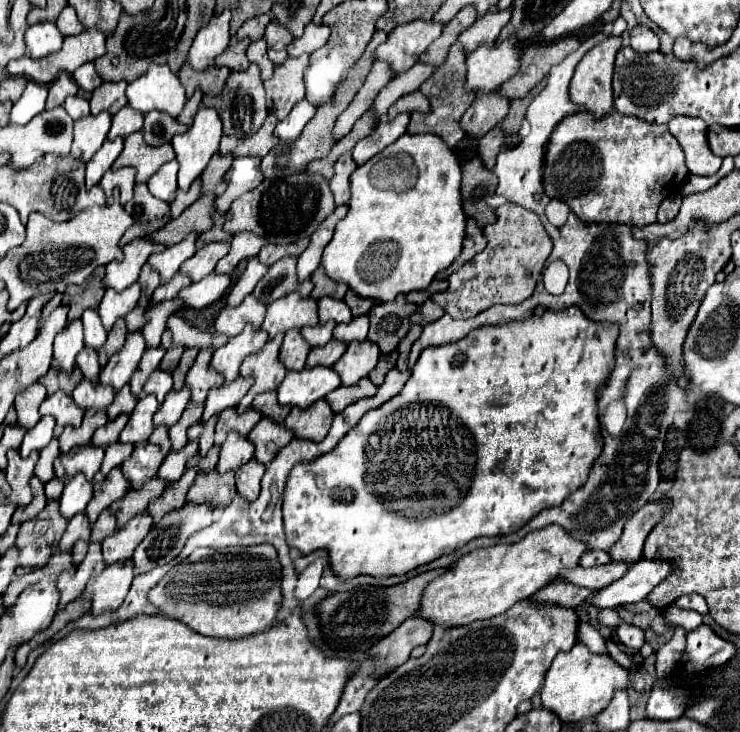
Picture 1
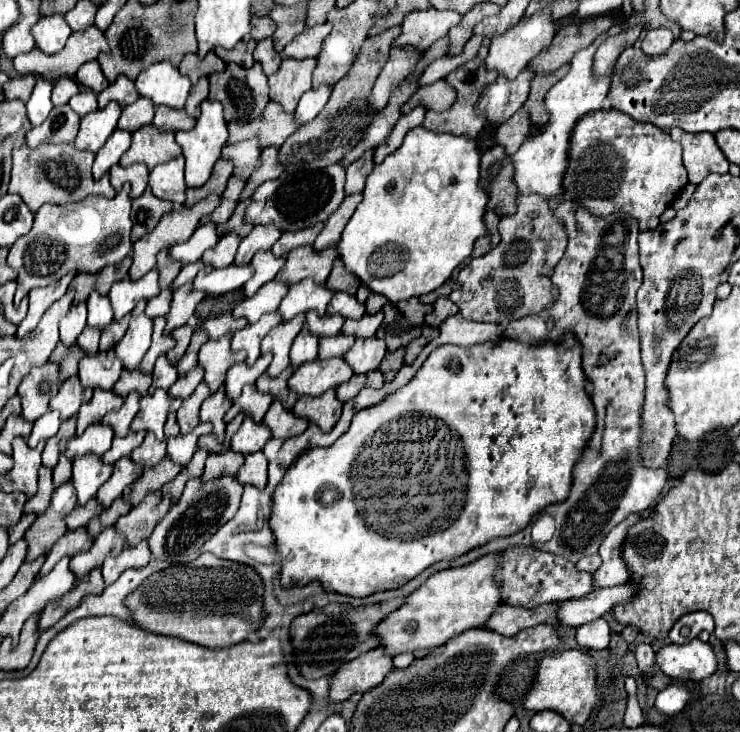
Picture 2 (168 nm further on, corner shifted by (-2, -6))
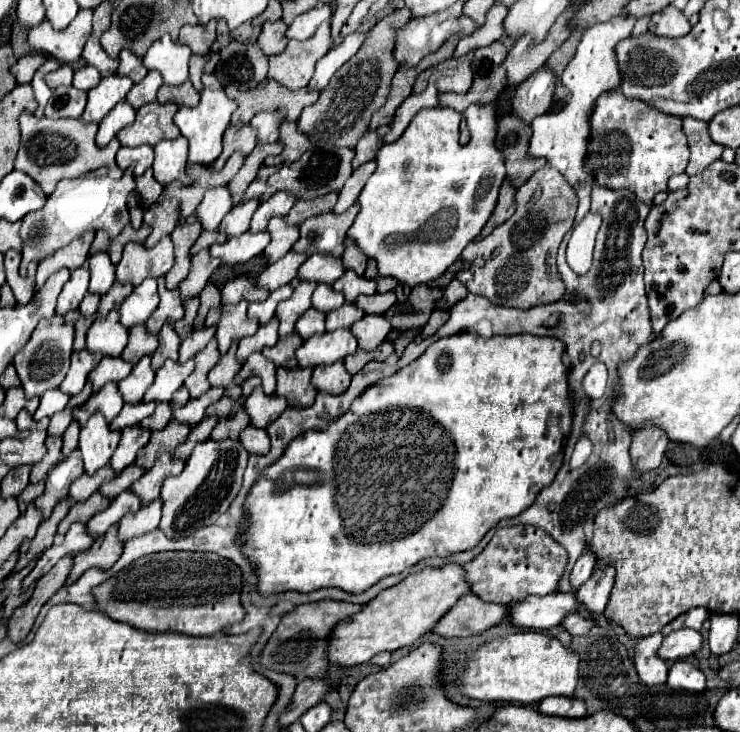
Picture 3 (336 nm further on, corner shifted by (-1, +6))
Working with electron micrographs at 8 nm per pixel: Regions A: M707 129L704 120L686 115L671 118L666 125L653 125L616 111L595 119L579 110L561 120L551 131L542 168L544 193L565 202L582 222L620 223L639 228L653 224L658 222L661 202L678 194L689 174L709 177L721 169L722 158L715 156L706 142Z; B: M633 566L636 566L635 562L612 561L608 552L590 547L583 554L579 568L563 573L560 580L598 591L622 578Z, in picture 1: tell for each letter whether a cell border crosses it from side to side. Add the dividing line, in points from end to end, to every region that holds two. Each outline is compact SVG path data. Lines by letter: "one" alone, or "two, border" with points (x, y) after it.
A: two, border (666, 124), (666, 128), (678, 142), (684, 153), (686, 167), (690, 173)
B: two, border (611, 561), (590, 567), (579, 565)

